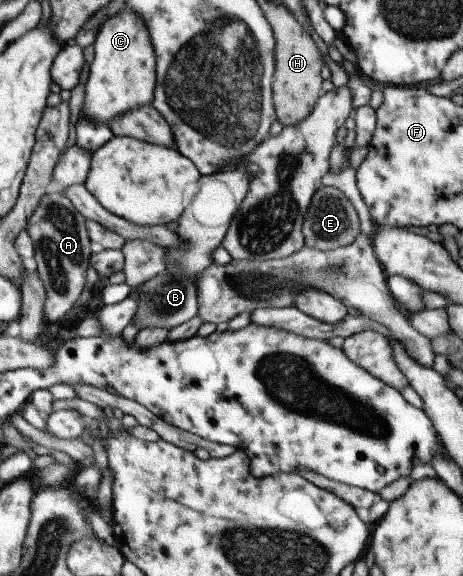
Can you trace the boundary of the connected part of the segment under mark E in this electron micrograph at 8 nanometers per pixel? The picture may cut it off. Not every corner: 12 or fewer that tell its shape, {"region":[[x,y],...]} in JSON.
{"region":[[343,189],[316,190],[303,226],[326,252],[356,242],[358,210]]}

